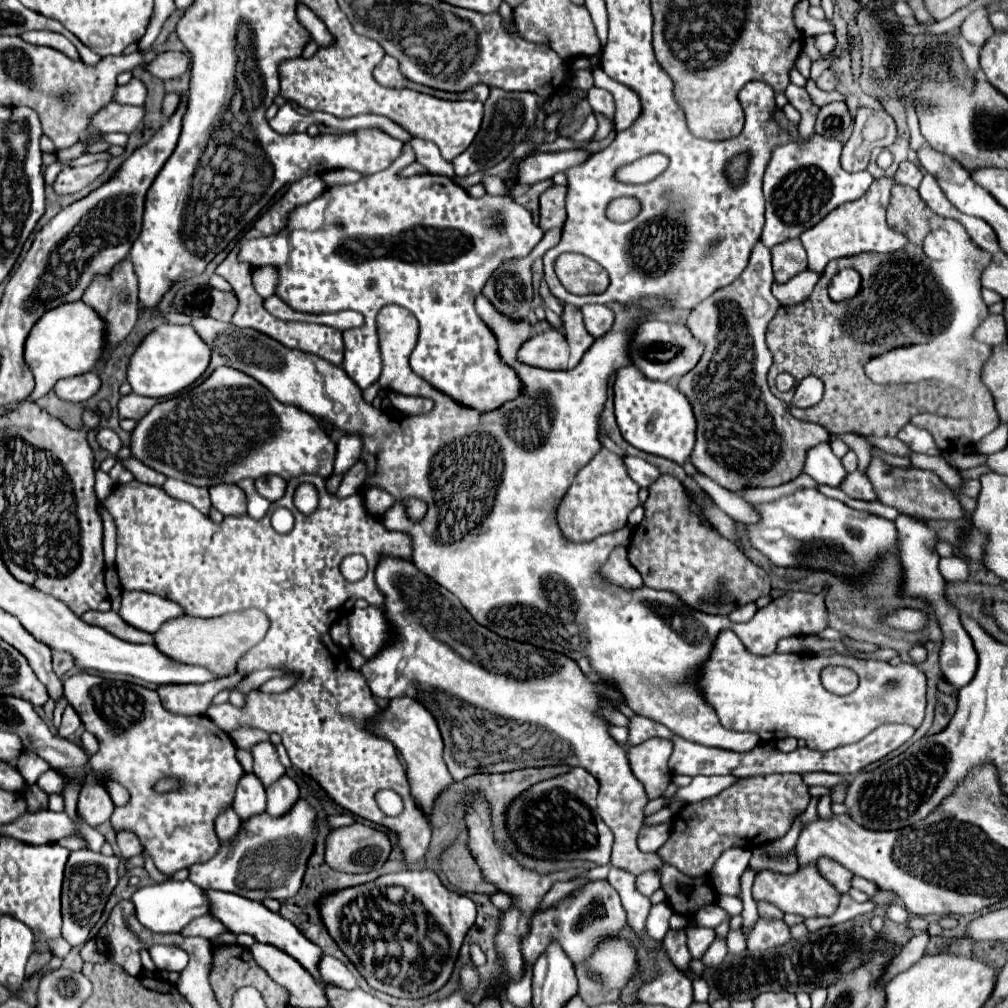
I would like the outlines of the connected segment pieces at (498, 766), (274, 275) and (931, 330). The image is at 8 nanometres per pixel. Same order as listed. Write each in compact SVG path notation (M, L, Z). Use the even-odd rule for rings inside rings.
M381 558L375 570L375 582L385 594L383 610L387 612L387 618L395 624L397 636L395 642L383 648L379 656L367 660L365 666L361 666L361 674L365 676L373 696L377 698L393 700L399 696L411 696L427 706L427 710L435 716L439 724L445 742L443 758L455 782L475 772L493 774L519 770L519 764L565 764L571 768L581 766L599 782L597 814L615 834L611 864L635 876L649 870L659 872L661 888L667 894L667 904L675 914L681 914L685 918L693 918L699 908L715 904L717 894L707 876L691 878L675 870L675 866L663 862L659 854L645 854L637 848L637 834L647 818L643 808L647 806L649 798L643 784L633 776L629 768L625 748L617 744L609 734L607 728L611 724L595 714L599 708L605 708L605 700L623 700L615 684L583 674L579 664L565 654L507 640L483 628L447 588L441 588L431 578L423 576L413 562Z
M275 266L257 268L253 272L253 284L255 284L255 290L261 292L263 298L275 294L277 284L279 284L279 268L275 268Z
M895 186L895 188L893 188L891 204L889 204L889 208L887 208L887 224L889 224L893 230L899 230L899 232L903 232L903 234L909 236L909 244L907 244L903 250L897 250L897 252L891 252L891 254L871 254L871 252L865 252L865 254L857 254L857 256L849 256L849 258L831 260L831 262L827 264L827 268L823 270L823 276L821 276L821 280L817 282L817 286L815 286L815 290L811 292L811 296L807 298L807 302L801 302L801 304L795 304L795 306L781 306L779 312L775 314L775 318L771 320L769 328L767 328L767 346L769 346L769 350L771 350L773 356L775 356L775 362L773 362L771 370L769 370L769 386L771 386L771 392L773 392L779 400L783 400L783 402L789 404L789 410L791 410L791 414L793 414L795 418L807 420L807 422L815 422L815 424L827 428L827 432L855 432L855 434L865 434L865 436L871 436L871 434L873 434L873 436L895 436L895 434L911 420L911 416L921 414L921 412L929 412L929 414L937 414L937 416L971 416L971 400L967 400L959 390L955 390L955 388L951 388L951 386L947 386L947 384L943 384L943 382L937 382L937 388L921 388L921 384L905 384L905 386L897 386L897 384L875 384L875 382L871 382L871 380L865 376L865 372L861 370L861 362L863 362L865 358L877 356L877 354L881 354L881 352L893 350L893 348L897 348L897 346L907 346L907 344L915 344L915 342L929 342L933 336L941 334L943 330L947 330L947 332L959 332L961 336L973 336L975 328L977 328L977 326L987 318L987 314L989 314L987 304L985 304L983 298L981 298L981 272L987 268L987 264L989 264L989 260L991 260L991 254L985 252L985 250L981 250L977 244L973 244L973 240L969 238L962 224L955 222L953 219L941 218L941 216L933 214L933 212L927 208L927 204L921 200L919 192L913 190L913 188L905 188L905 186ZM843 268L855 268L855 270L861 274L861 280L863 280L863 282L861 282L861 290L859 290L859 294L857 294L855 298L851 298L851 300L833 302L833 300L829 298L829 294L827 294L827 284L829 284L829 280L831 280L839 270L843 270ZM779 372L789 372L789 374L793 374L795 380L805 378L805 376L809 376L809 374L821 378L823 384L825 384L825 392L823 392L821 402L819 402L817 406L803 408L803 410L797 408L797 406L793 406L791 400L793 400L795 390L779 392L779 390L775 388L775 376L777 376Z

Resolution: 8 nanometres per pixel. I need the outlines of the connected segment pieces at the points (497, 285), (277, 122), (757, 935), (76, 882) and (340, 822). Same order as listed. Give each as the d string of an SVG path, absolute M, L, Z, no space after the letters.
M553 228L546 232L543 239L532 250L532 254L529 254L527 258L515 258L515 260L507 260L503 262L493 274L491 278L487 280L487 284L483 286L481 294L487 296L487 300L491 300L491 304L495 306L495 310L501 314L501 316L507 316L515 322L523 322L523 320L529 320L531 316L531 302L533 302L533 282L531 282L531 264L538 257L542 257L545 252L554 246L556 246L561 238L562 229Z
M283 104L269 124L279 134L291 134L291 132L305 132L307 126L311 126L313 122L315 122L313 116L303 116L291 104Z
M757 920L755 928L749 934L747 950L749 952L767 952L771 948L787 944L791 938L789 926L783 920Z
M79 850L71 852L67 866L65 866L65 878L63 878L63 894L61 894L61 912L63 912L63 928L61 936L71 944L79 946L87 940L89 930L97 924L101 918L101 912L107 904L107 898L111 896L115 884L117 884L117 856L103 856L101 852L93 850Z
M337 814L337 816L327 816L325 820L327 820L327 824L329 824L331 828L349 826L349 824L353 824L353 822L355 822L355 818L353 818L351 814Z

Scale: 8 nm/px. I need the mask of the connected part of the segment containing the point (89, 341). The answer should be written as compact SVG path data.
M83 302L63 304L59 308L53 308L51 312L45 312L43 320L39 320L39 324L35 324L35 328L31 330L31 336L27 336L23 354L25 364L33 370L37 384L28 400L36 402L61 378L93 370L103 354L103 330L105 330L103 320L97 316L95 310L91 310Z

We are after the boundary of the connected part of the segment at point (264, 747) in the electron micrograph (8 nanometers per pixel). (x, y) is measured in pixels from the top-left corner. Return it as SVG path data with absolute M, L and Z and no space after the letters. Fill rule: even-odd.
M261 742L261 744L253 746L251 754L255 758L253 772L255 772L255 776L261 780L261 784L265 788L269 788L273 782L277 782L285 774L285 768L279 762L277 750L275 750L275 746L271 742Z

